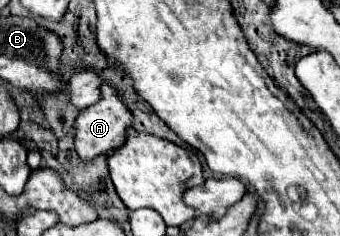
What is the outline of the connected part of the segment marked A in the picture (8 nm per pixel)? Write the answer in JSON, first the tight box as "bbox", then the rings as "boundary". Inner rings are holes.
{"bbox":[75,83,133,161],"boundary":[[[103,83],[103,99],[87,109],[75,119],[75,149],[83,161],[91,161],[97,155],[103,155],[111,149],[117,149],[127,139],[127,129],[133,125],[133,113],[121,101],[117,89],[109,83]]]}

